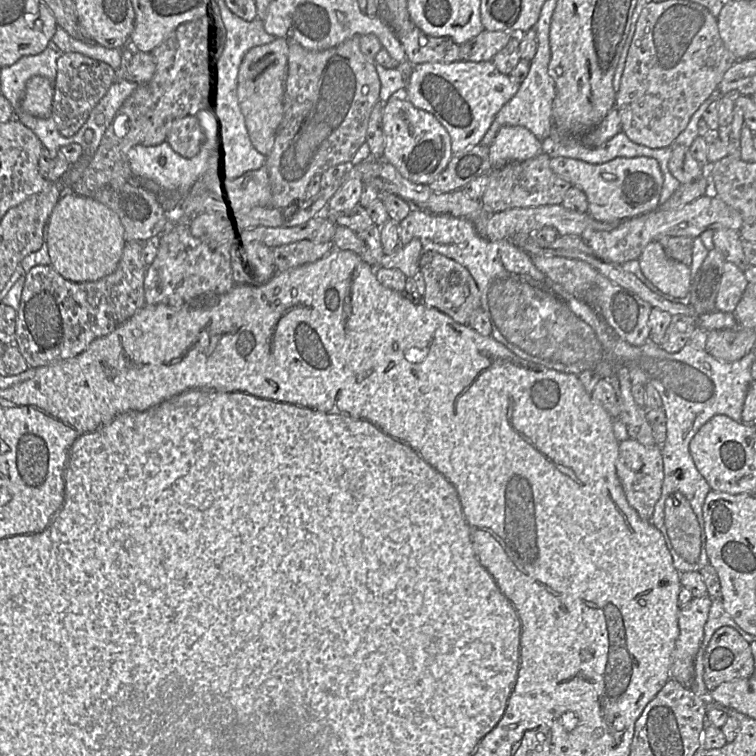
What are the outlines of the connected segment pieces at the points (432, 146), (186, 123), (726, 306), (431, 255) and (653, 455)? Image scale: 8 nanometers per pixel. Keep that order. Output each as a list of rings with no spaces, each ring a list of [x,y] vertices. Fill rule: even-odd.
[[[394,93],[383,108],[385,149],[383,159],[391,163],[402,176],[417,184],[430,184],[449,164],[453,157],[451,138],[445,127],[431,113],[415,107],[403,94]]]
[[[189,115],[172,122],[165,142],[179,155],[192,158],[200,150],[201,139],[201,121],[197,116]]]
[[[725,261],[715,310],[733,313],[748,284],[744,271],[735,264]]]
[[[424,251],[419,259],[425,291],[422,302],[446,314],[459,324],[467,325],[471,314],[480,307],[480,294],[470,272],[461,264],[436,251]]]
[[[626,439],[619,443],[619,455],[616,461],[616,473],[630,506],[645,521],[650,521],[654,507],[661,496],[664,479],[661,447],[647,447],[639,442]]]

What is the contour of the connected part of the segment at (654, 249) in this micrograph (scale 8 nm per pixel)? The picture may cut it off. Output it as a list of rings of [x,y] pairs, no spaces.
[[[658,241],[650,242],[638,261],[643,275],[662,293],[675,298],[689,294],[693,278],[690,266],[670,259]]]

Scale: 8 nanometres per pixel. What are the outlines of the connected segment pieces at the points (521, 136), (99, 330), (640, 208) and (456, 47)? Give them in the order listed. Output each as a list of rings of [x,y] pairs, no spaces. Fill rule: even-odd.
[[[523,126],[501,127],[489,144],[489,161],[498,168],[512,161],[524,161],[541,152],[541,141]]]
[[[127,242],[116,269],[97,281],[76,283],[62,277],[51,265],[33,267],[24,275],[25,283],[17,309],[12,343],[18,347],[31,368],[46,366],[79,355],[94,340],[111,333],[145,305],[144,279],[147,266],[144,242]]]
[[[558,156],[550,159],[549,166],[556,175],[585,193],[588,213],[597,221],[621,222],[652,212],[659,207],[663,175],[658,161],[654,158],[617,157],[609,162],[595,165]]]
[[[412,22],[411,29],[395,29],[406,60],[417,65],[426,62],[454,62],[460,60],[460,45],[449,37],[426,34]]]

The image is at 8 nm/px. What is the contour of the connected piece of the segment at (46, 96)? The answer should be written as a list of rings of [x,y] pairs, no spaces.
[[[33,76],[26,83],[20,108],[34,117],[47,118],[51,115],[53,94],[53,83],[49,79]]]

